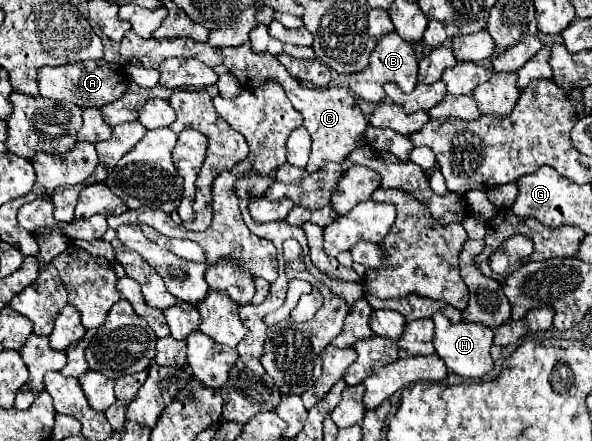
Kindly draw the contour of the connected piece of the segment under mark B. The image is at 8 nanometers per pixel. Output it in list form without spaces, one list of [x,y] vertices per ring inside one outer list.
[[[387,34],[385,38],[381,38],[377,42],[377,48],[373,50],[371,58],[369,58],[369,66],[361,72],[353,72],[349,76],[349,88],[359,96],[365,98],[369,102],[381,102],[385,98],[383,92],[383,84],[385,82],[397,82],[401,90],[413,90],[413,86],[417,84],[417,60],[415,60],[415,48],[413,44],[405,42],[401,36]]]

